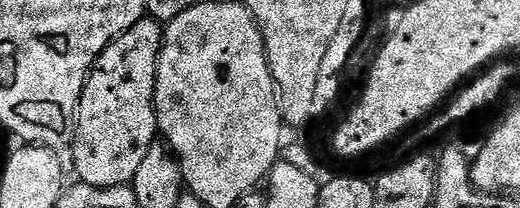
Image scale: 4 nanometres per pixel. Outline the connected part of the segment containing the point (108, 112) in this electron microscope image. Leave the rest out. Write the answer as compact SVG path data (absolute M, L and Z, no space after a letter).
M143 16L139 22L132 24L132 28L128 28L128 32L120 35L115 42L110 42L108 48L104 48L102 55L94 61L82 89L74 128L73 169L78 170L77 177L81 181L96 188L112 188L133 183L144 156L148 156L148 148L155 145L160 131L158 117L154 111L154 89L163 37L163 23L156 22L149 16Z

